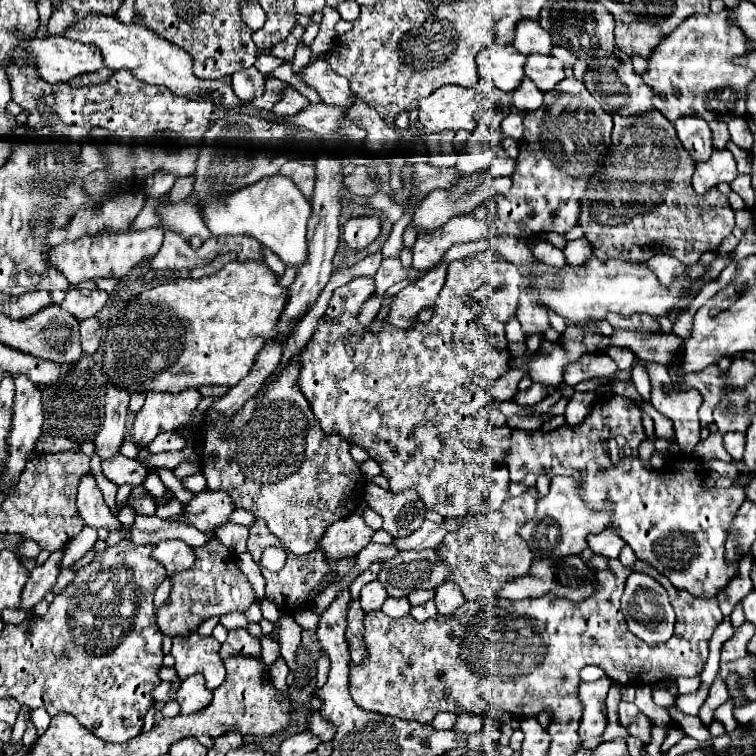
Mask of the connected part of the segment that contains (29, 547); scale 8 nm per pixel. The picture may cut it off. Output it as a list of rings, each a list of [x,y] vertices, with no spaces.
[[[25,540],[23,546],[21,546],[21,550],[19,550],[19,556],[21,558],[37,558],[39,552],[41,552],[39,544],[35,544],[33,540]]]

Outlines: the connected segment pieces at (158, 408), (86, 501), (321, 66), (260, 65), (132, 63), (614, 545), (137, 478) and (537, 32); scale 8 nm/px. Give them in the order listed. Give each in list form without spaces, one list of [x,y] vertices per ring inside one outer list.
[[[199,390],[171,392],[147,392],[143,408],[135,414],[133,432],[135,442],[148,446],[159,434],[183,430],[195,416],[199,402]]]
[[[93,474],[83,476],[83,480],[79,482],[77,508],[79,508],[79,514],[85,520],[85,524],[89,524],[93,528],[107,528],[107,530],[119,528],[119,520],[117,520],[117,516],[111,514],[109,506],[105,504],[103,494],[101,494]]]
[[[323,56],[313,58],[305,70],[301,72],[301,80],[307,82],[317,94],[323,98],[325,104],[333,106],[347,106],[351,104],[351,88],[345,78],[335,73]]]
[[[259,54],[256,57],[254,66],[263,74],[269,75],[282,65],[284,60],[274,57],[273,55]]]
[[[91,12],[91,16],[85,16],[79,20],[79,24],[71,24],[63,36],[79,42],[93,42],[105,56],[105,66],[109,70],[131,70],[137,78],[149,82],[149,84],[163,84],[171,92],[181,96],[203,96],[213,92],[215,104],[221,104],[223,108],[235,108],[239,106],[239,98],[233,94],[231,88],[231,76],[219,78],[219,80],[199,80],[193,76],[193,62],[191,56],[181,50],[179,46],[167,42],[165,38],[157,36],[155,32],[147,30],[139,24],[123,24],[117,16],[103,16],[99,12]]]
[[[607,526],[599,534],[587,536],[587,542],[589,542],[589,548],[595,554],[603,554],[603,556],[609,556],[609,558],[617,558],[619,556],[619,550],[625,546],[623,538],[611,526]]]
[[[117,454],[113,460],[103,462],[103,474],[119,486],[121,484],[137,486],[137,484],[143,484],[149,470],[145,466],[141,466],[137,460],[125,458],[123,454]]]
[[[521,20],[511,44],[523,54],[551,54],[553,48],[553,40],[549,32],[541,28],[539,20]]]

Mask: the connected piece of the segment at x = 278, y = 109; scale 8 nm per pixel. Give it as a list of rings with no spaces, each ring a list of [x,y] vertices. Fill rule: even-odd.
[[[287,84],[283,90],[283,96],[281,96],[281,102],[277,102],[273,106],[273,112],[277,116],[291,116],[291,114],[297,114],[299,110],[303,110],[305,106],[309,106],[309,100],[301,92],[297,92],[291,84]]]

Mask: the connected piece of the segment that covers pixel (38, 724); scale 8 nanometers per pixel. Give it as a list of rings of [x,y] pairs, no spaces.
[[[37,708],[37,710],[33,710],[31,720],[33,720],[37,732],[43,734],[43,732],[49,728],[49,720],[51,720],[51,716],[47,716],[47,710],[45,710],[45,708]]]

